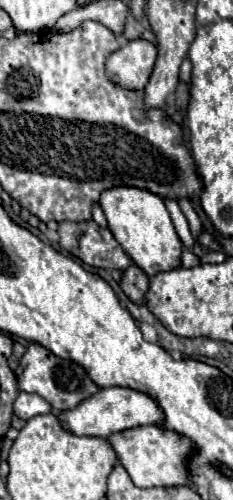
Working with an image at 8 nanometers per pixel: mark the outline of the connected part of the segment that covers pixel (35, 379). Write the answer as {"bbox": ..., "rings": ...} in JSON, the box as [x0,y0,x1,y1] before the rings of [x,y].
{"bbox":[16,343,98,411],"rings":[[[32,343],[28,347],[28,351],[22,355],[20,365],[16,367],[16,379],[18,379],[18,387],[26,393],[38,393],[40,397],[44,397],[54,411],[68,411],[74,409],[80,401],[88,399],[90,395],[94,395],[98,391],[98,387],[92,383],[90,377],[86,377],[86,371],[76,365],[74,361],[64,361],[60,357],[56,357],[54,353],[50,353],[48,349],[44,349],[38,343]]]}

